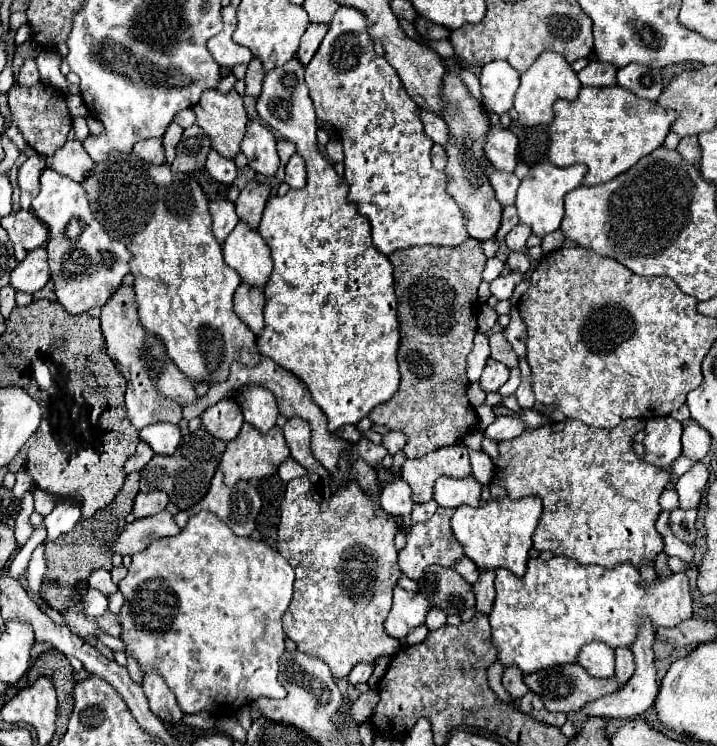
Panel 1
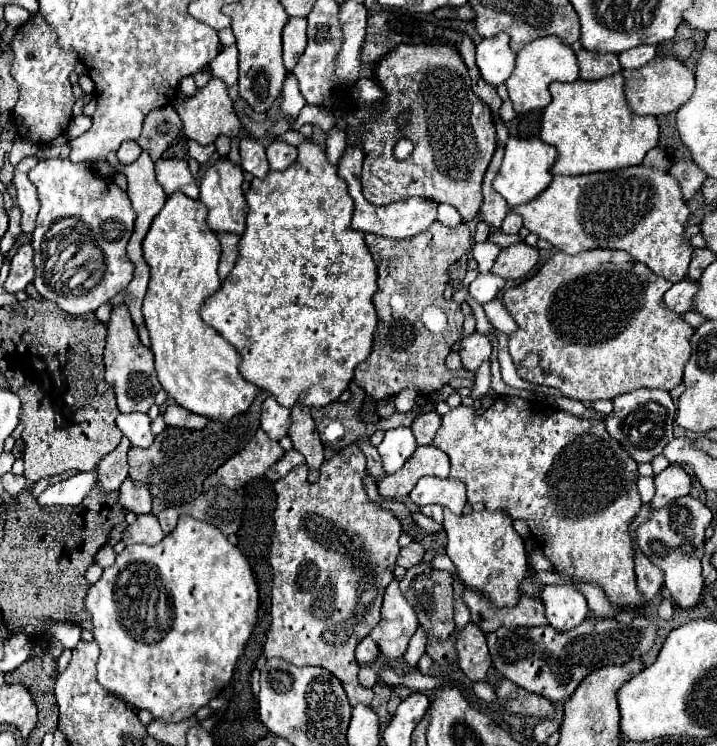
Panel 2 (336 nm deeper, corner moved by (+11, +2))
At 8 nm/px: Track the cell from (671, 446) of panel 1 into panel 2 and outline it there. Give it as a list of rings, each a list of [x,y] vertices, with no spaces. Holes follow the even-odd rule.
[[[640,388],[628,394],[622,394],[612,400],[614,410],[606,418],[606,430],[612,438],[616,438],[628,456],[632,456],[638,464],[652,462],[658,454],[662,454],[664,446],[672,440],[672,424],[676,418],[676,406],[668,392]]]

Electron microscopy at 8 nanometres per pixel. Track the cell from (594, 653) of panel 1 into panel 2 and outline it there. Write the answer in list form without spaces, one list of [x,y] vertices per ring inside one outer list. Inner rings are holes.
[[[544,586],[544,590],[542,590],[542,602],[546,606],[546,620],[548,620],[548,624],[552,628],[560,630],[560,632],[568,632],[568,630],[576,628],[578,622],[584,622],[588,618],[586,600],[572,586]]]

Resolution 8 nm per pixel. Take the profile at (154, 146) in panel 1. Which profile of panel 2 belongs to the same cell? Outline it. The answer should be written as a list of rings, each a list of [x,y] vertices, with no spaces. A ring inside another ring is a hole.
[[[132,140],[122,142],[120,150],[116,152],[116,156],[118,156],[118,160],[120,160],[122,164],[132,164],[140,154],[142,154],[142,150],[140,150],[138,142],[132,142]]]

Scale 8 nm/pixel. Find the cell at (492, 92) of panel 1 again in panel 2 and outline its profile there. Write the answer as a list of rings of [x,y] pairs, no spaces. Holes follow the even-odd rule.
[[[498,34],[476,46],[476,64],[486,84],[498,88],[514,70],[516,54],[508,46],[508,36]]]

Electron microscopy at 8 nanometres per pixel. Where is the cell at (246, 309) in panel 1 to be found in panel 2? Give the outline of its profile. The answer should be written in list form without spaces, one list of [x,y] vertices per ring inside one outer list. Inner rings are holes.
[[[218,234],[218,238],[220,238],[220,244],[222,244],[222,256],[220,256],[218,276],[222,280],[224,276],[228,276],[232,272],[232,266],[236,264],[240,236],[236,236],[236,234]]]

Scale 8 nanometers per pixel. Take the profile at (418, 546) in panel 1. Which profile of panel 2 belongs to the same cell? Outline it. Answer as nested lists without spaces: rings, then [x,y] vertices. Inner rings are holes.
[[[410,542],[406,548],[402,548],[402,550],[400,550],[396,564],[408,570],[408,568],[416,566],[416,564],[422,560],[422,556],[424,556],[424,554],[422,554],[422,550],[420,550],[420,544],[416,544],[416,542]]]

